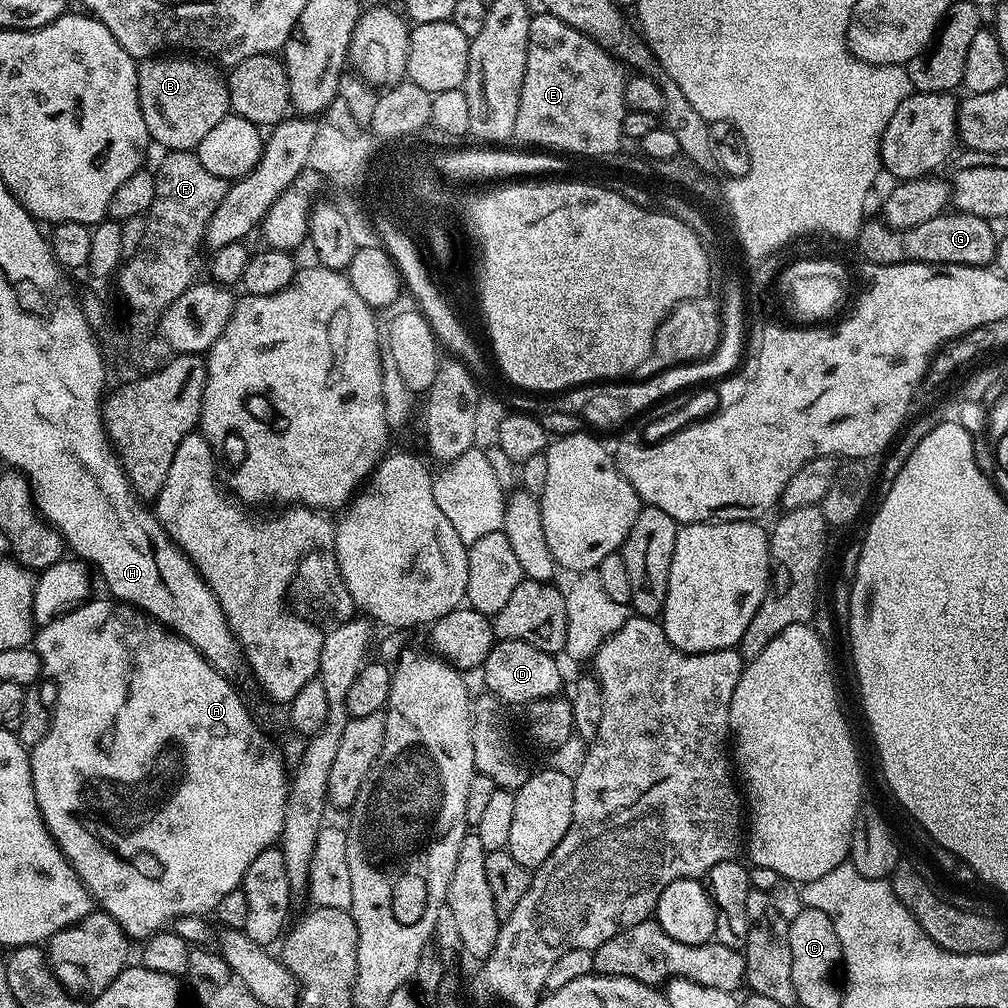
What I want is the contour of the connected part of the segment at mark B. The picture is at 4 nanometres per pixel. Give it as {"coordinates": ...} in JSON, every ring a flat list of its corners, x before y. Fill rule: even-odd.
{"coordinates":[[166,54,149,57,137,67,139,104,149,139,168,152,193,151,207,131,216,126,230,110,227,79,221,69,206,60,201,61,199,67,192,60,195,59,180,54]]}

